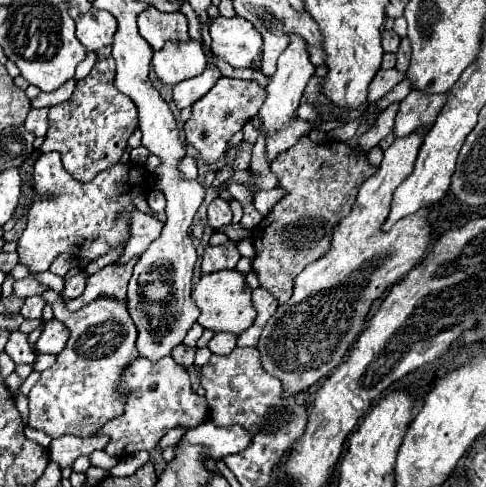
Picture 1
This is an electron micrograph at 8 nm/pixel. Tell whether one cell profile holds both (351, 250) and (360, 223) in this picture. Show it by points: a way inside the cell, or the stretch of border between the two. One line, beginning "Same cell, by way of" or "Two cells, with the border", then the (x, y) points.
Same cell, by way of (352, 237)

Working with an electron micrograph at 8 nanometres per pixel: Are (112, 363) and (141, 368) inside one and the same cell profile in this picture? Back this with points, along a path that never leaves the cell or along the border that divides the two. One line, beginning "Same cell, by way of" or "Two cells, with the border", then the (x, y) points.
Two cells, with the border (111, 419), (124, 413), (124, 398), (129, 394), (127, 388), (122, 388), (119, 385), (119, 377), (123, 369), (129, 364), (129, 361), (140, 356)

